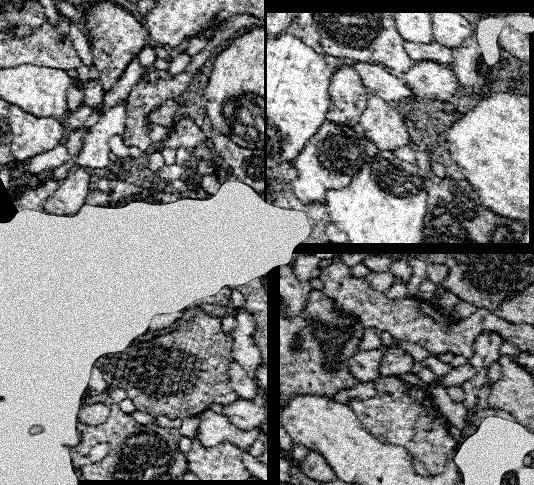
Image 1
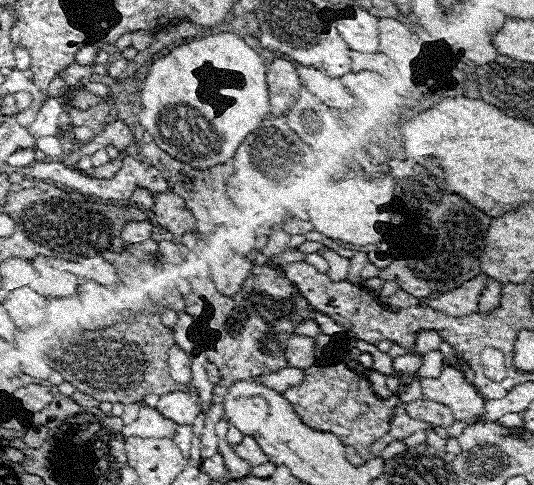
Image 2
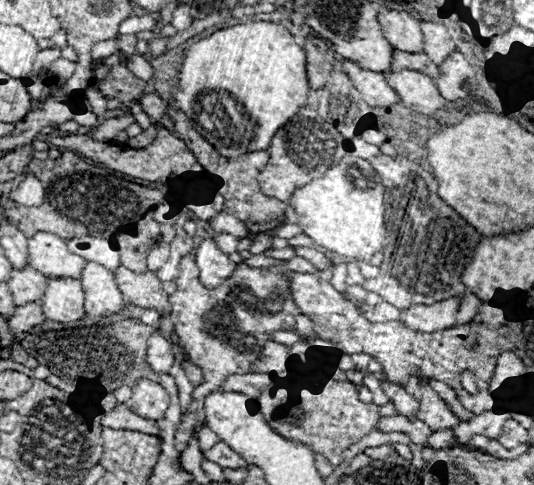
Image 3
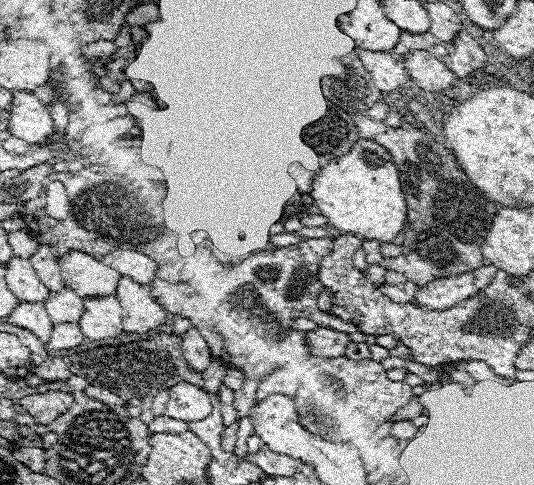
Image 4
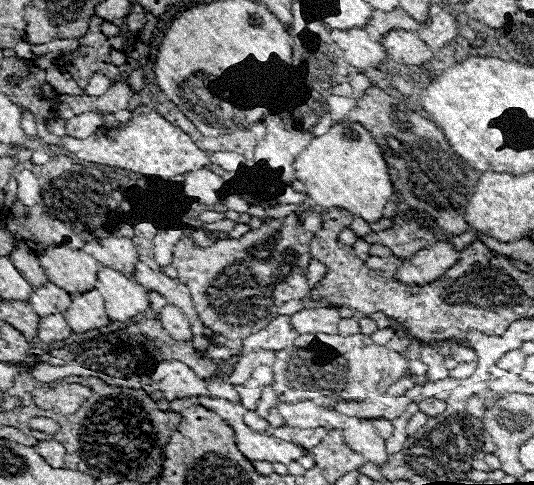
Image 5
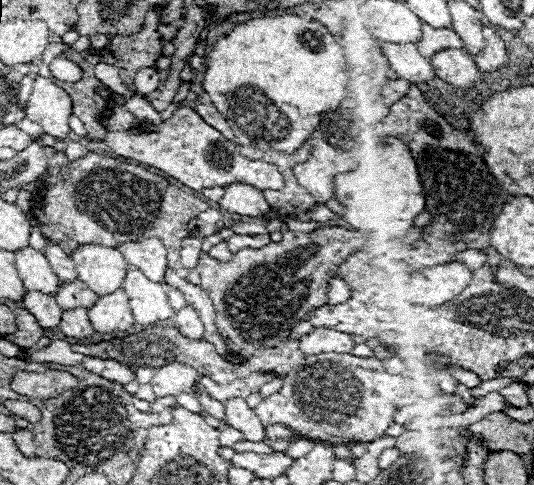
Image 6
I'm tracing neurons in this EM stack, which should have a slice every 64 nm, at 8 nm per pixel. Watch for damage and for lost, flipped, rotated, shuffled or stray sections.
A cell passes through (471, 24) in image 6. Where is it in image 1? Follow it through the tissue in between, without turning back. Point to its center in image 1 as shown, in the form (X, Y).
(449, 27)

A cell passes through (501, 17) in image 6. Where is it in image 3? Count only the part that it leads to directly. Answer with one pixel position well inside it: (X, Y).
(484, 7)

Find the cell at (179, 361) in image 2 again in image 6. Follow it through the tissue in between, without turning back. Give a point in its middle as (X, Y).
(189, 322)

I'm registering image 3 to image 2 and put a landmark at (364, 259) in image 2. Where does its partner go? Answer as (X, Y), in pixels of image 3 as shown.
(349, 267)

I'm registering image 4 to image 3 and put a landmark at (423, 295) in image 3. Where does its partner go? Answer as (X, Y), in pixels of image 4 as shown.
(443, 269)

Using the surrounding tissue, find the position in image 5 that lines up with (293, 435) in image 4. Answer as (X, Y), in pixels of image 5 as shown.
(309, 406)

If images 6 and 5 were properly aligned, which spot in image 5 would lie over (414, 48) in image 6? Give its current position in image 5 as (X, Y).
(369, 37)

